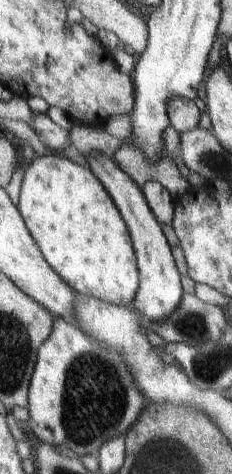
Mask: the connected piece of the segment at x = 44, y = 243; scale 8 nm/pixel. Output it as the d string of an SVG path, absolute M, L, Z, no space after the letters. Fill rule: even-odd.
M59 152L39 155L25 172L18 209L47 264L75 294L117 306L132 304L139 288L140 276L130 232L116 204L89 167L81 166Z

